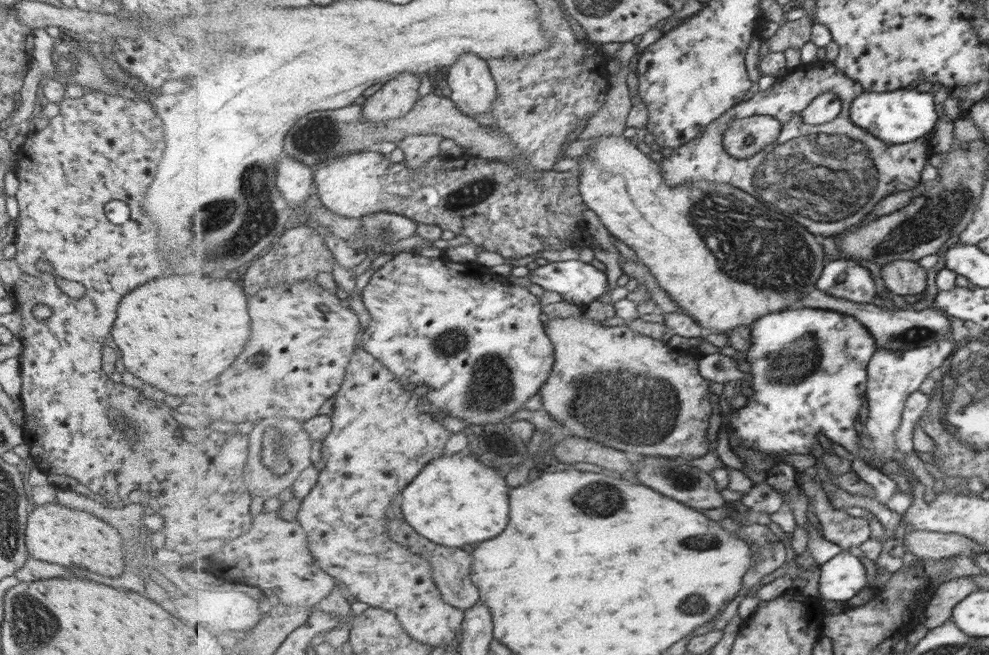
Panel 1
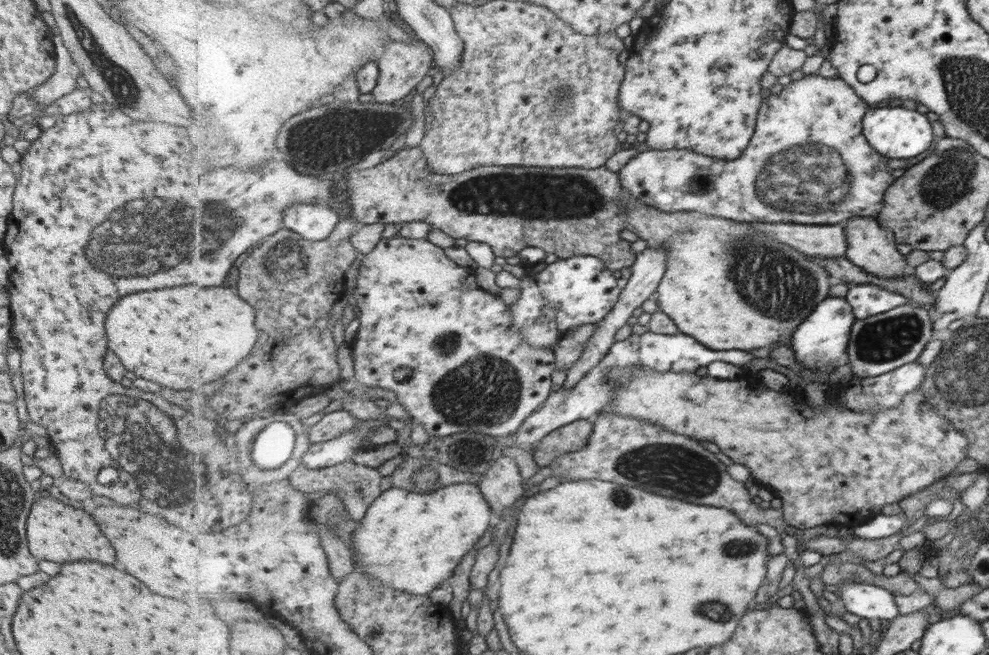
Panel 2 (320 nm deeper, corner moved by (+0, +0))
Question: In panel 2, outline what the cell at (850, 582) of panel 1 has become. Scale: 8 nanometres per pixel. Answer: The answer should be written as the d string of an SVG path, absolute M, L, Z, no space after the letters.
M842 583L837 585L836 595L844 611L857 615L860 619L893 621L898 616L893 596L879 586L862 583Z

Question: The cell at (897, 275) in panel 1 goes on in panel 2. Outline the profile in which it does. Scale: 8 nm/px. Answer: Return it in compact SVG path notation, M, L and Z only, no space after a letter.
M856 216L843 223L847 233L847 241L849 241L846 256L859 268L862 268L866 273L881 278L902 277L903 275L913 274L912 268L907 267L904 256L895 251L896 244L892 232L879 226L875 218Z

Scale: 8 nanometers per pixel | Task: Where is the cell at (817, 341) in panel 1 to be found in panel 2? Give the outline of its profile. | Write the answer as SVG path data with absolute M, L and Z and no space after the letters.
M827 297L817 307L817 312L809 316L791 336L791 347L795 349L795 360L804 368L820 370L821 382L837 366L847 362L848 344L852 338L852 328L857 322L852 304L846 297Z

